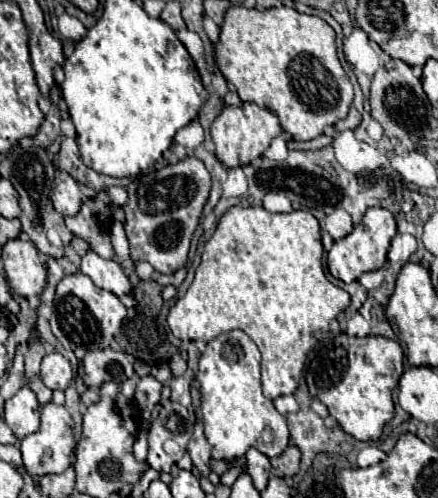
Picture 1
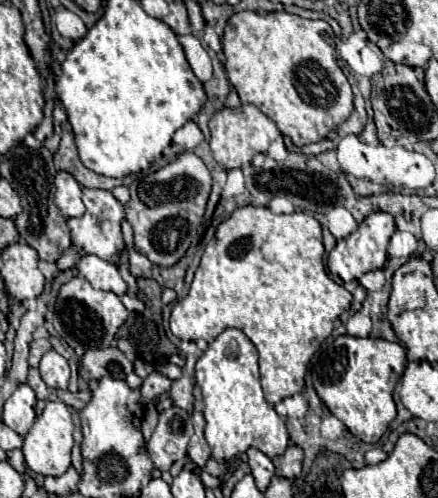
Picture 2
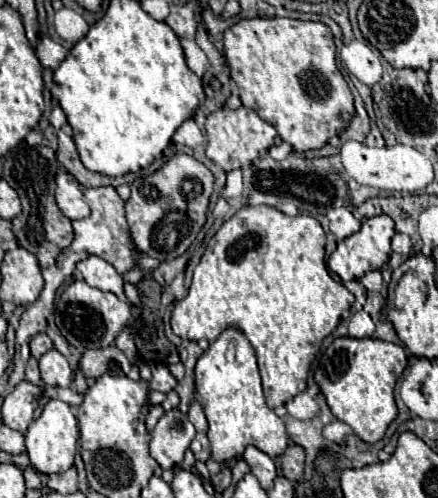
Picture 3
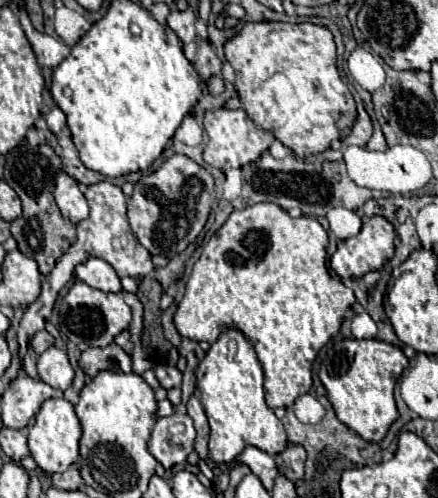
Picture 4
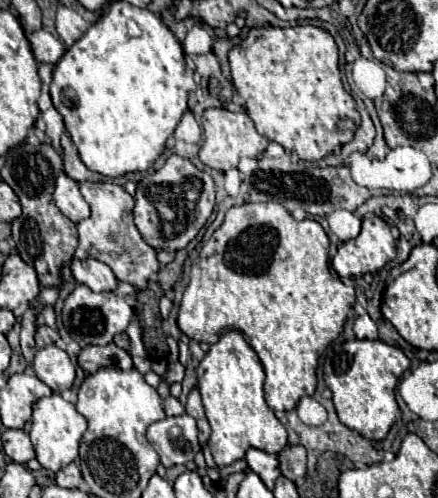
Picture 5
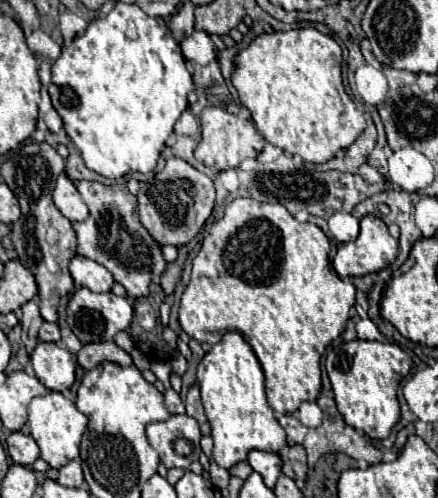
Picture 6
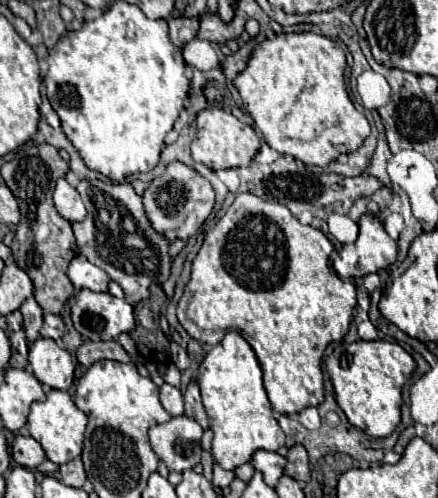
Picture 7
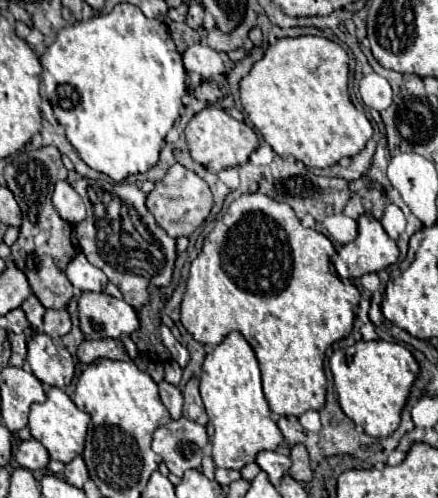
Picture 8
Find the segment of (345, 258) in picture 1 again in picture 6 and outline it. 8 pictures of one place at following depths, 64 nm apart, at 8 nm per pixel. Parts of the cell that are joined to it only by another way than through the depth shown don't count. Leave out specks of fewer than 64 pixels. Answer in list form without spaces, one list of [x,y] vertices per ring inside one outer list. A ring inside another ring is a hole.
[[[364,216],[360,220],[360,236],[354,242],[342,244],[336,252],[336,258],[332,260],[334,270],[338,276],[366,276],[370,272],[378,272],[384,266],[392,264],[398,256],[398,240],[394,240],[386,228],[386,224],[376,216]]]

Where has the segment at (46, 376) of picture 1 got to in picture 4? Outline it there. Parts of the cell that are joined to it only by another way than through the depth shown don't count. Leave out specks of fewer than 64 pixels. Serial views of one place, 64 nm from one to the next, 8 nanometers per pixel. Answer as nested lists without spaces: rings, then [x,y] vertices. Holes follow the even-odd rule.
[[[50,346],[46,352],[42,352],[38,356],[38,376],[52,388],[58,390],[70,388],[74,380],[74,370],[68,362],[66,352],[56,346]]]

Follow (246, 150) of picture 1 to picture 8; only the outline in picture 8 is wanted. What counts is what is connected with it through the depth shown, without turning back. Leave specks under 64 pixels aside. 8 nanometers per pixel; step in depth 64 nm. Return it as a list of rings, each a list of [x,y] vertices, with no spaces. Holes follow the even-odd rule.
[[[214,106],[204,108],[188,122],[186,140],[188,140],[190,156],[212,172],[220,172],[220,170],[244,164],[248,156],[258,148],[258,136],[254,134],[252,128],[228,116],[222,108],[214,108]]]

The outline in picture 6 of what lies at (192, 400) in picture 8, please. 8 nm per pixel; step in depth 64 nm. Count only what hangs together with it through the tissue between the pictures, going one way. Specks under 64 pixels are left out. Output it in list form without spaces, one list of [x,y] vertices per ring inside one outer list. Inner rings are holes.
[[[192,384],[192,386],[188,388],[188,394],[186,394],[186,414],[198,420],[200,430],[202,430],[204,436],[210,434],[210,424],[208,424],[208,420],[206,420],[204,406],[202,406],[202,402],[200,402],[200,390],[198,390],[196,384]]]

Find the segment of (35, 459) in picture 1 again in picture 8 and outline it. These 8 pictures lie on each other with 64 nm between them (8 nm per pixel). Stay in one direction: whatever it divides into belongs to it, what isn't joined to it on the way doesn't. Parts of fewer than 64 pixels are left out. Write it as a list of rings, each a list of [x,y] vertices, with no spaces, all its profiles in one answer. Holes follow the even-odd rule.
[[[50,388],[48,390],[48,400],[44,404],[32,404],[30,408],[30,420],[28,420],[28,428],[32,432],[32,436],[44,444],[44,448],[48,450],[50,458],[54,460],[62,460],[62,462],[70,462],[72,458],[76,458],[78,454],[82,454],[84,450],[84,440],[86,440],[86,432],[88,432],[88,422],[90,422],[90,414],[86,414],[84,410],[80,410],[70,396],[60,390],[60,388]]]

